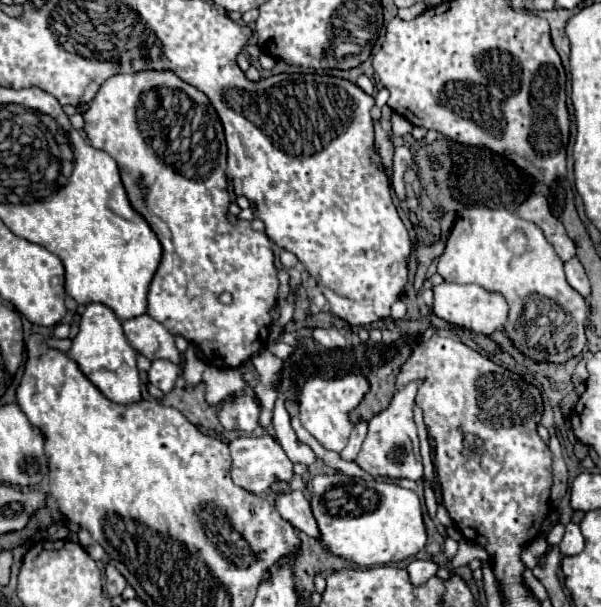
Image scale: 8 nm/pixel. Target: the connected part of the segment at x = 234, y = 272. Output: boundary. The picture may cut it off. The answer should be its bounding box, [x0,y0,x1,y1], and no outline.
[84,72,278,368]

